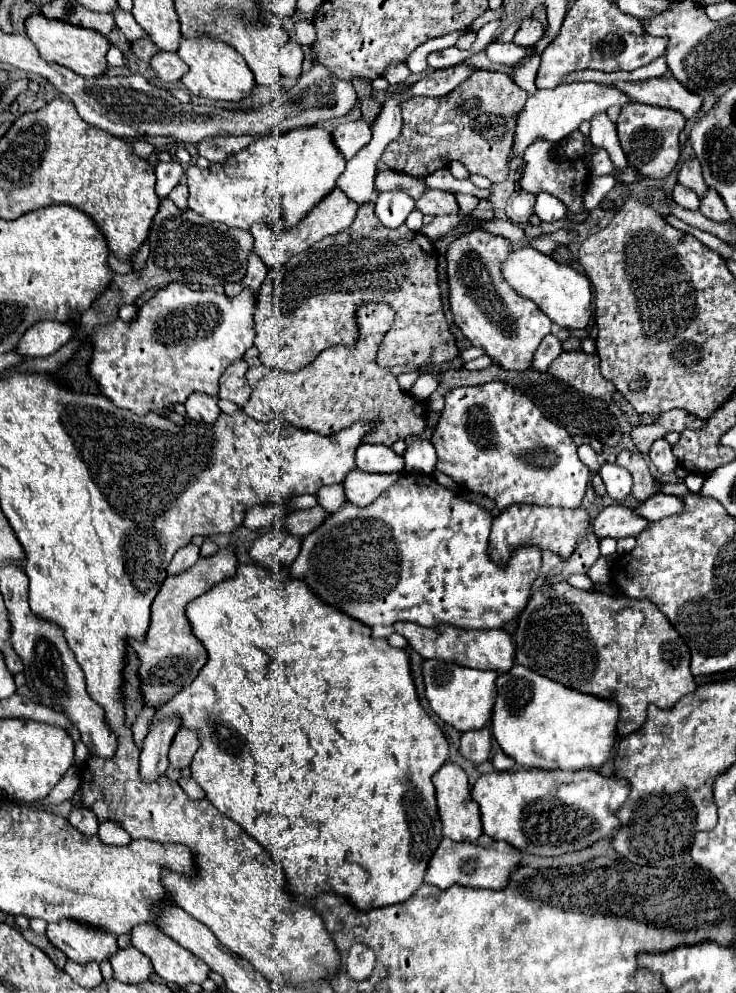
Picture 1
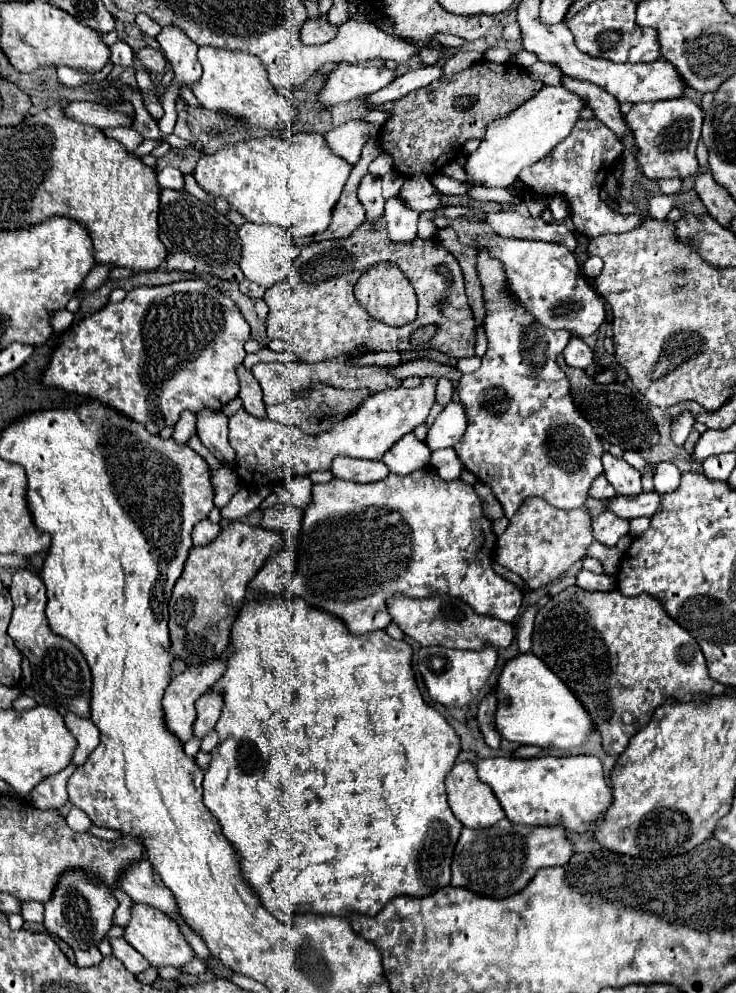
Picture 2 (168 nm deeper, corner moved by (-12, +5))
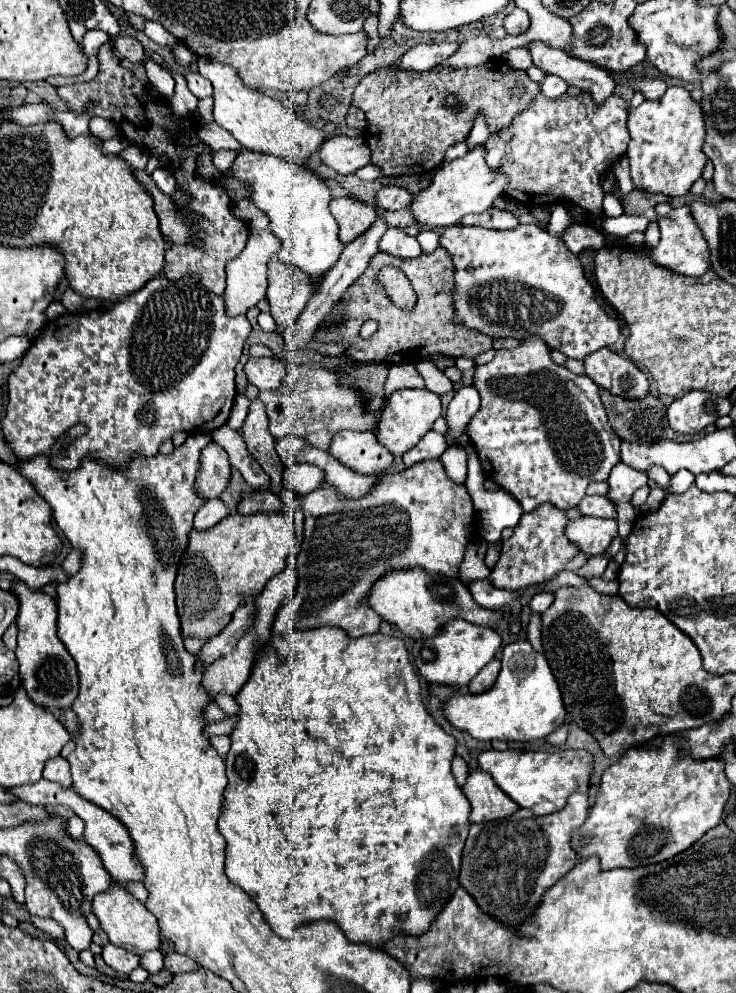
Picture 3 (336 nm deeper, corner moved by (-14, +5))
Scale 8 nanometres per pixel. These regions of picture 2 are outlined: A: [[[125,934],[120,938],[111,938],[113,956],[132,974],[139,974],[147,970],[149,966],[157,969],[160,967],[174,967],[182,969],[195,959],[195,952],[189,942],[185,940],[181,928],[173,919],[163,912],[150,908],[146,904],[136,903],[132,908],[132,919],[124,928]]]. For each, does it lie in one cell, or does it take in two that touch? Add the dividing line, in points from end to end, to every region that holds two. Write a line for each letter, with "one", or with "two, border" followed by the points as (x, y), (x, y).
A: two, border (121, 937), (126, 939), (151, 965)

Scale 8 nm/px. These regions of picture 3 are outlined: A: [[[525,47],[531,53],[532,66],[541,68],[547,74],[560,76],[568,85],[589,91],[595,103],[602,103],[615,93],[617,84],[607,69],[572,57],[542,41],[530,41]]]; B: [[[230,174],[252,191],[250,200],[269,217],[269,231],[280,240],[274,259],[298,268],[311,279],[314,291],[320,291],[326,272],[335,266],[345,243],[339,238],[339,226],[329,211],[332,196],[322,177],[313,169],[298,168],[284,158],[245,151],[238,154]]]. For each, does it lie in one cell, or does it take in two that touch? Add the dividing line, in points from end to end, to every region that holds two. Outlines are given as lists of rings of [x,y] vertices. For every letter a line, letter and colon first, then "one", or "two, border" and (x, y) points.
A: one
B: one

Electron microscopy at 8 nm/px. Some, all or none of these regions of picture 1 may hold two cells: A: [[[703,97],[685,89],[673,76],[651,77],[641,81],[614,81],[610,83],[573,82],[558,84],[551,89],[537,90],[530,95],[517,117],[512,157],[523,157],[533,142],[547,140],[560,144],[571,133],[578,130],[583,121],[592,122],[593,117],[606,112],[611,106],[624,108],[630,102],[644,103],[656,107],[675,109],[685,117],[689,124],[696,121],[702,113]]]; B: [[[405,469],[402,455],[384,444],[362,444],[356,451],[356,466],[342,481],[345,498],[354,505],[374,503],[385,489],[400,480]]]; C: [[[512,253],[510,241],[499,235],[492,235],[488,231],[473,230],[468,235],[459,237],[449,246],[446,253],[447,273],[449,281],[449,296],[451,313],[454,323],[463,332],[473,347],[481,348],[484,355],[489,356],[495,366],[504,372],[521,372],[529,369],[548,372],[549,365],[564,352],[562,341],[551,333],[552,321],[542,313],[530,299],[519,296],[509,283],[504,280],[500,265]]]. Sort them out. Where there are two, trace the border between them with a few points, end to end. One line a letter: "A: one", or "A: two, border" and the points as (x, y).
A: two, border (609, 84), (620, 89), (630, 101)
B: two, border (355, 466), (370, 472), (397, 472), (400, 474)
C: two, border (551, 334), (547, 334), (537, 346), (531, 361), (532, 367)

